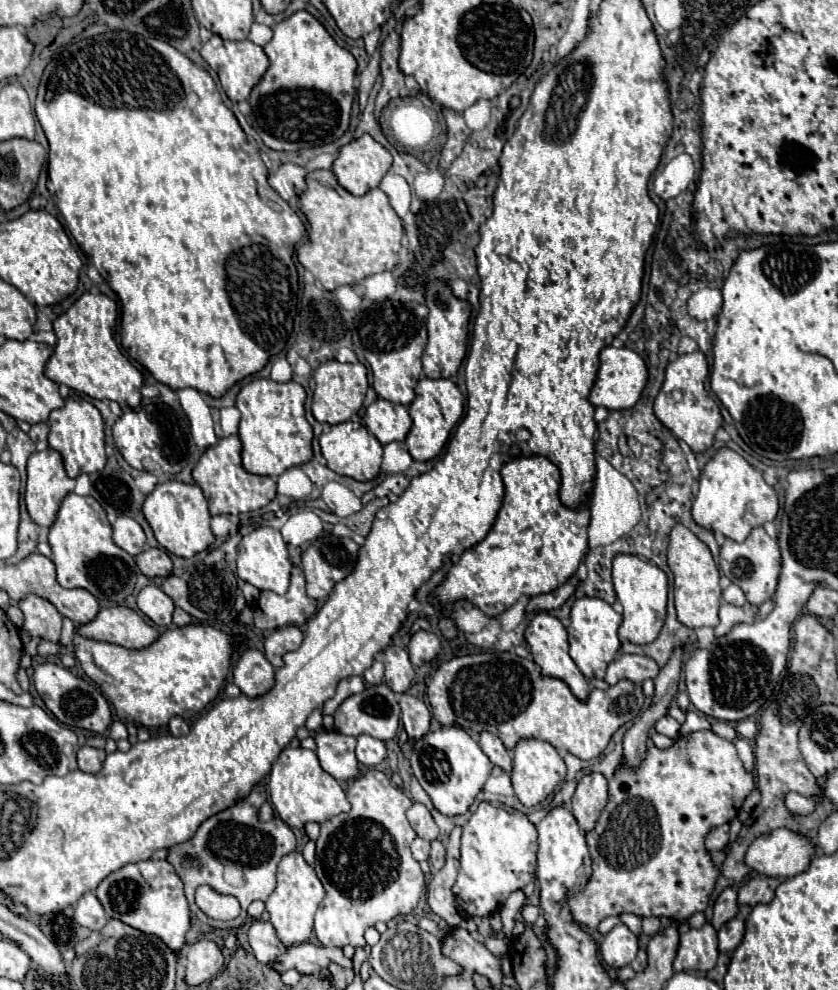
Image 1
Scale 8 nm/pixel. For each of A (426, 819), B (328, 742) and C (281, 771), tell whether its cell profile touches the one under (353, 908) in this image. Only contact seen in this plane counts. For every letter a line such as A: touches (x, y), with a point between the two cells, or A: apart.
A: touches (409, 821)
B: touches (355, 777)
C: touches (342, 812)

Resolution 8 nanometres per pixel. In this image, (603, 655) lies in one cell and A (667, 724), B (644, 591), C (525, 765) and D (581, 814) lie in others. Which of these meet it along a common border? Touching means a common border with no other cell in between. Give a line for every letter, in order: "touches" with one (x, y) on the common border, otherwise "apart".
A: apart
B: touches (619, 627)
C: apart
D: apart

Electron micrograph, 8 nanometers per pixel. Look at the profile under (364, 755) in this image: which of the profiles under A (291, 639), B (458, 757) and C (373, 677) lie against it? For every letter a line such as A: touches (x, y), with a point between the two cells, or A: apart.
A: apart
B: apart
C: apart

